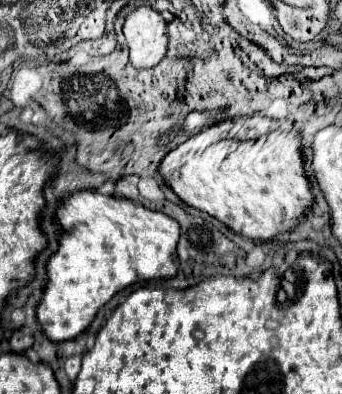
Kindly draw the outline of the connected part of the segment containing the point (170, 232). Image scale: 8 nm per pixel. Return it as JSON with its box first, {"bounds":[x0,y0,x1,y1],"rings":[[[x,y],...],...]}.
{"bounds":[37,191,179,341],"rings":[[[75,191],[57,211],[57,223],[61,225],[59,249],[47,263],[49,283],[43,293],[43,301],[37,307],[37,319],[43,325],[45,335],[51,341],[69,341],[83,333],[97,311],[123,287],[149,279],[165,279],[177,275],[177,243],[179,223],[165,213],[151,211],[139,203],[123,197],[109,197],[97,191]]]}

